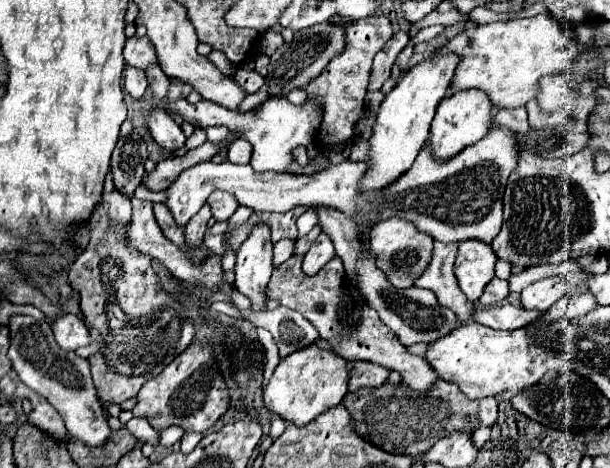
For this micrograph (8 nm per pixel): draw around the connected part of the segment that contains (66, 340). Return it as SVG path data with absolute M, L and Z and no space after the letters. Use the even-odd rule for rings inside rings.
M72 314L60 316L52 324L52 332L54 332L54 340L58 340L58 346L66 348L68 352L74 352L80 346L88 346L92 342L90 332L84 326L84 320Z

